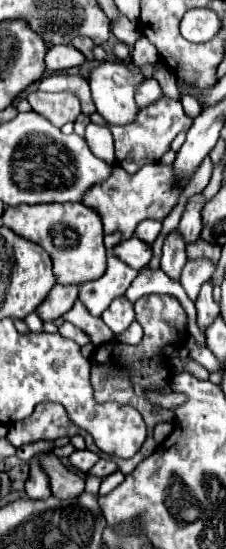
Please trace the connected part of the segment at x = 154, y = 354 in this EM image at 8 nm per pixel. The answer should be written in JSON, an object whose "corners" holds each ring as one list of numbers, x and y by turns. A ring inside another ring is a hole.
{"corners":[[148,294,148,296,142,296,134,304,134,312,136,312,136,320,144,328,142,342,136,344,136,346,128,346,128,344,122,344,118,340,110,340,110,342,98,346,94,350,94,354,90,356,96,400,98,402,114,400,114,402,120,402,120,404,130,404,144,416,144,422,148,426,148,438,142,444,142,448,138,450,138,454,130,460,116,458,118,470,122,474,130,474,140,464,140,460,148,458,156,450,156,442,152,440,154,426,158,422,170,422,174,418,172,410,166,410,166,408,160,408,160,406,152,404,148,400,148,392,164,394,166,386,170,384,172,368,170,368,170,360,164,356,164,348,182,346,188,340,186,312,184,312,182,304,178,302,178,298,166,296,166,294]]}

